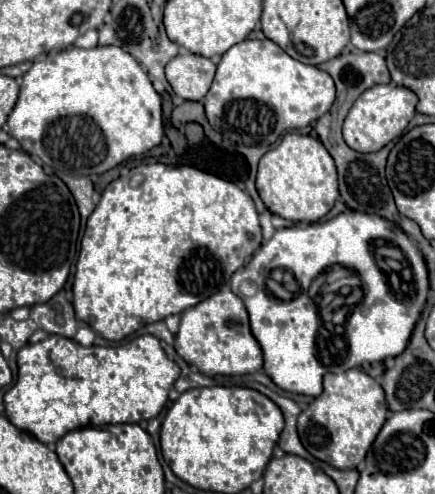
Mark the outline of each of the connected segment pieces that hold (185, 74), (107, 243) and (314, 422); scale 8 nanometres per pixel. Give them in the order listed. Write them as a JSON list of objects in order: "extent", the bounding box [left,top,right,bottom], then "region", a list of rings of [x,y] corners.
[{"extent":[166,53,216,101],"region":[[[186,53],[166,65],[166,79],[174,93],[188,101],[202,101],[212,85],[216,65],[200,55]]]},{"extent":[74,163,262,341],"region":[[[148,163],[139,165],[130,171],[129,175],[121,176],[120,179],[112,181],[96,209],[92,211],[92,215],[88,217],[86,223],[86,231],[82,237],[82,247],[80,247],[78,261],[76,263],[76,273],[74,273],[74,311],[76,317],[84,323],[88,323],[96,333],[100,333],[104,339],[108,341],[122,341],[124,337],[132,335],[138,327],[146,325],[146,323],[154,323],[154,321],[162,321],[168,315],[178,315],[184,309],[190,309],[194,305],[198,305],[200,301],[204,301],[206,297],[218,293],[224,287],[230,287],[230,277],[236,269],[240,269],[246,263],[246,257],[252,255],[262,243],[262,233],[260,233],[260,223],[258,223],[258,213],[254,207],[252,197],[240,189],[235,183],[230,183],[226,179],[220,179],[216,175],[204,173],[196,167],[190,165],[166,165],[164,163]]]},{"extent":[298,369,386,469],"region":[[[348,369],[344,373],[326,373],[324,375],[324,391],[320,397],[316,397],[300,415],[298,415],[298,435],[302,445],[308,453],[312,453],[316,459],[326,461],[328,465],[336,469],[354,469],[358,463],[364,461],[366,451],[374,443],[380,427],[386,421],[386,399],[384,389],[364,371],[360,369]]]}]

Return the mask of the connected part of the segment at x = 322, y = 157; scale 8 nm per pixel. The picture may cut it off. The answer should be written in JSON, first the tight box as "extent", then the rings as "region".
{"extent":[256,133,338,223],"region":[[[286,133],[284,139],[260,159],[256,189],[264,205],[274,215],[288,221],[314,223],[332,209],[338,197],[334,159],[318,139],[310,135]]]}

